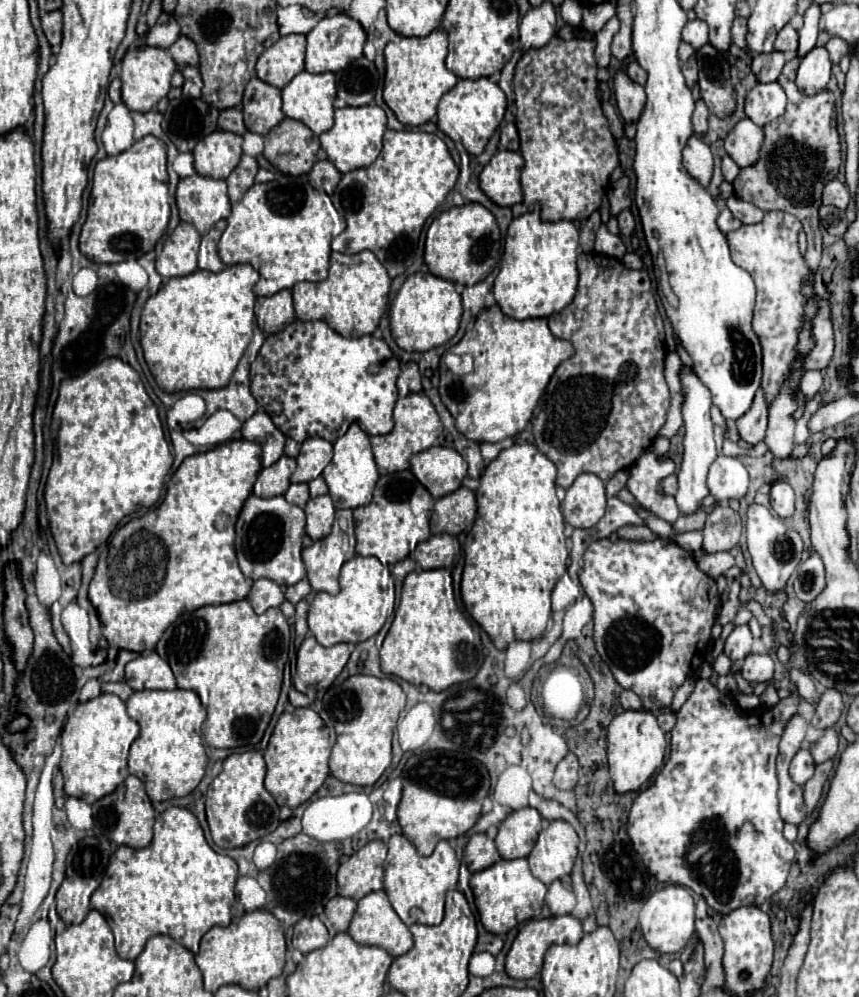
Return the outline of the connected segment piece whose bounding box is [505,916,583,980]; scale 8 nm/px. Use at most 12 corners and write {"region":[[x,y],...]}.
{"region":[[573,916],[529,920],[505,958],[519,980],[541,972],[551,944],[577,944],[581,922]]}

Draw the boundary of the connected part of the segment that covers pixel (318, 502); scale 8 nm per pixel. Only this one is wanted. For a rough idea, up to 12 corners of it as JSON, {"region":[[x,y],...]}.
{"region":[[331,496],[311,498],[305,506],[305,532],[321,540],[331,532]]}

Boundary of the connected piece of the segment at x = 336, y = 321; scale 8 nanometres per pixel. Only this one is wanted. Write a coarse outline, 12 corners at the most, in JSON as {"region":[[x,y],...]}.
{"region":[[331,252],[329,276],[293,286],[299,320],[373,334],[391,278],[373,252]]}

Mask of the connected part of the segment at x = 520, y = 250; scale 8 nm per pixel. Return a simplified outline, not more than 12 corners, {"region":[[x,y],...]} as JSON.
{"region":[[539,206],[507,230],[493,286],[515,320],[573,300],[579,230]]}

